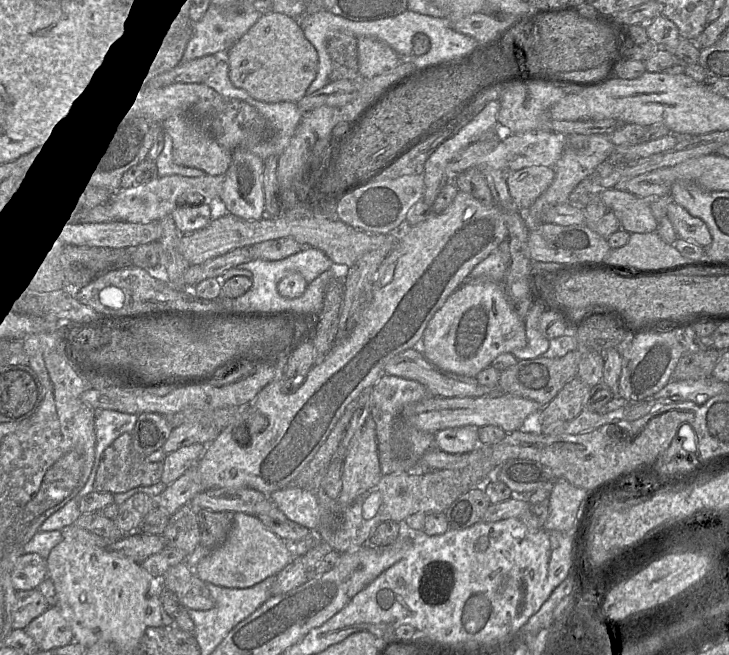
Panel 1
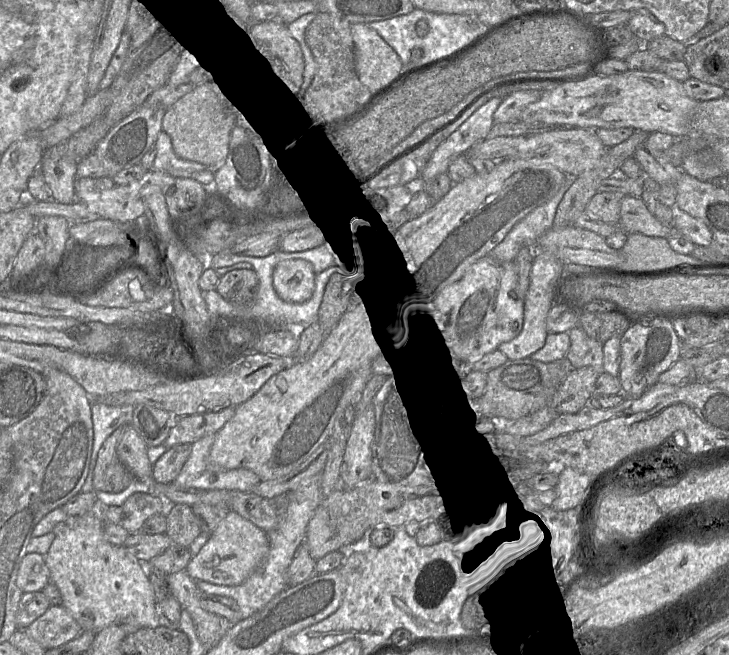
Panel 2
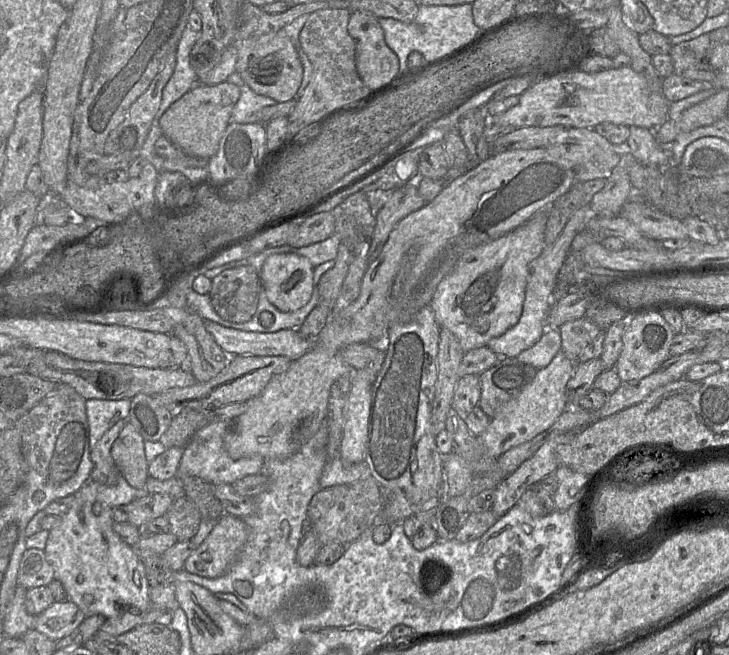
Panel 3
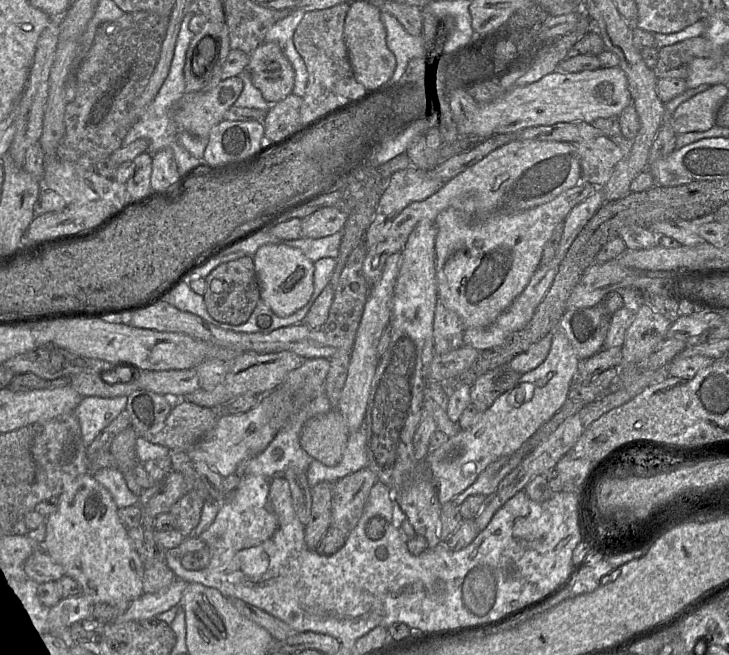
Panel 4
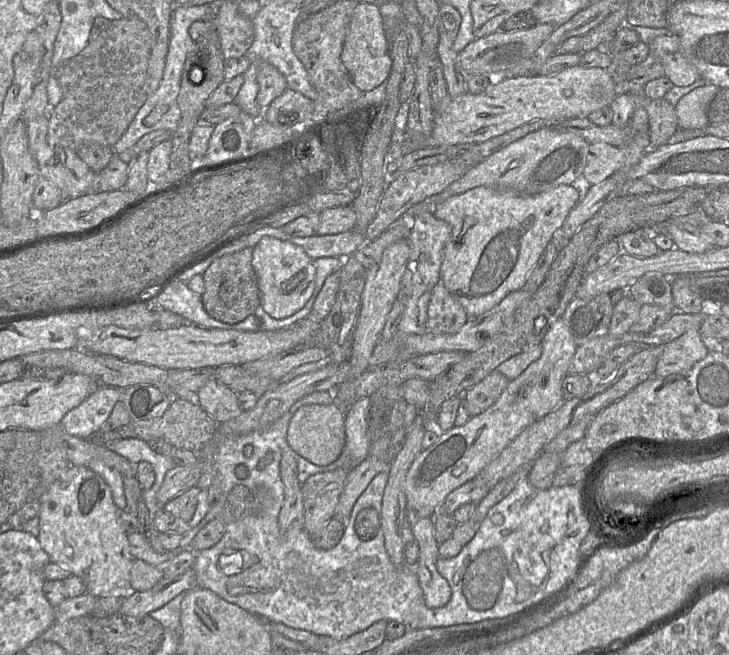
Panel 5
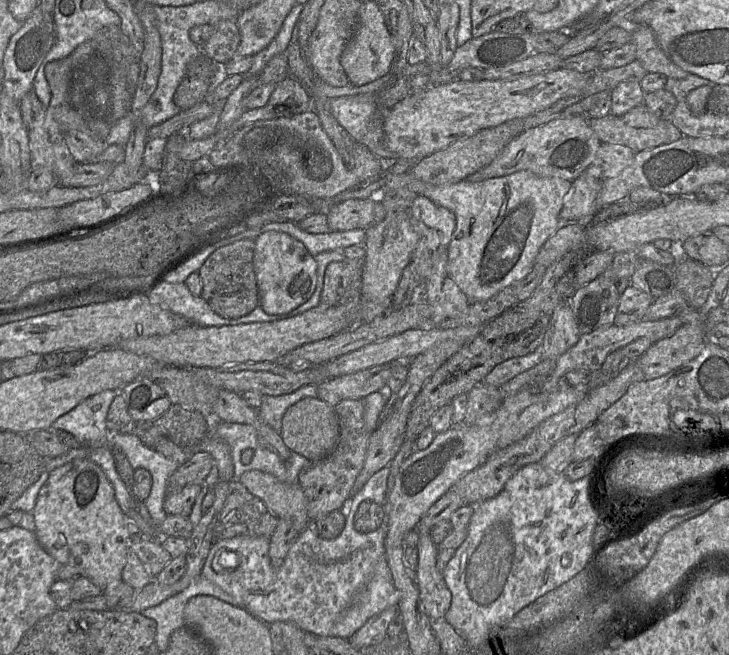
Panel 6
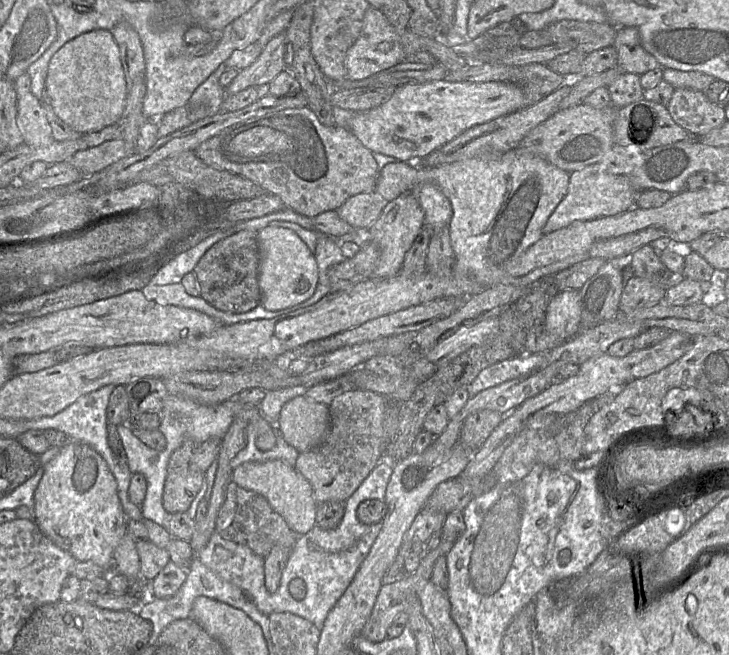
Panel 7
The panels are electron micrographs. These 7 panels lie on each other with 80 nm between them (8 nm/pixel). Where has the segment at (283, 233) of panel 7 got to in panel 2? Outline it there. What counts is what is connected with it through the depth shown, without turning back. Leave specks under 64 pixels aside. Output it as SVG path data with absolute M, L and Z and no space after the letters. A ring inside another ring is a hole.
M283 260L273 270L273 288L281 300L303 303L312 295L314 277L315 273L306 260Z

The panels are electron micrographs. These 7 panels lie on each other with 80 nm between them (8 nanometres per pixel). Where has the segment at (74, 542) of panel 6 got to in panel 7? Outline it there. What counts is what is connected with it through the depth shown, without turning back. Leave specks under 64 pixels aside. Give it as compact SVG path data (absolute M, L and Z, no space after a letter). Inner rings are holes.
M72 441L43 467L42 478L34 493L34 522L56 546L69 553L76 561L91 561L110 569L113 554L127 533L127 519L117 494L117 484L105 460L89 445Z

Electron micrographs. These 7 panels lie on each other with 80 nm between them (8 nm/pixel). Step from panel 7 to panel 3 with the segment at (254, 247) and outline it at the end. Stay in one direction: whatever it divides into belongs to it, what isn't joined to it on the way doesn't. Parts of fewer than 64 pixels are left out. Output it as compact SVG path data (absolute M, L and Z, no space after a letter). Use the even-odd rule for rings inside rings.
M251 265L226 269L211 281L208 295L221 318L233 323L251 319L261 290L258 273Z

